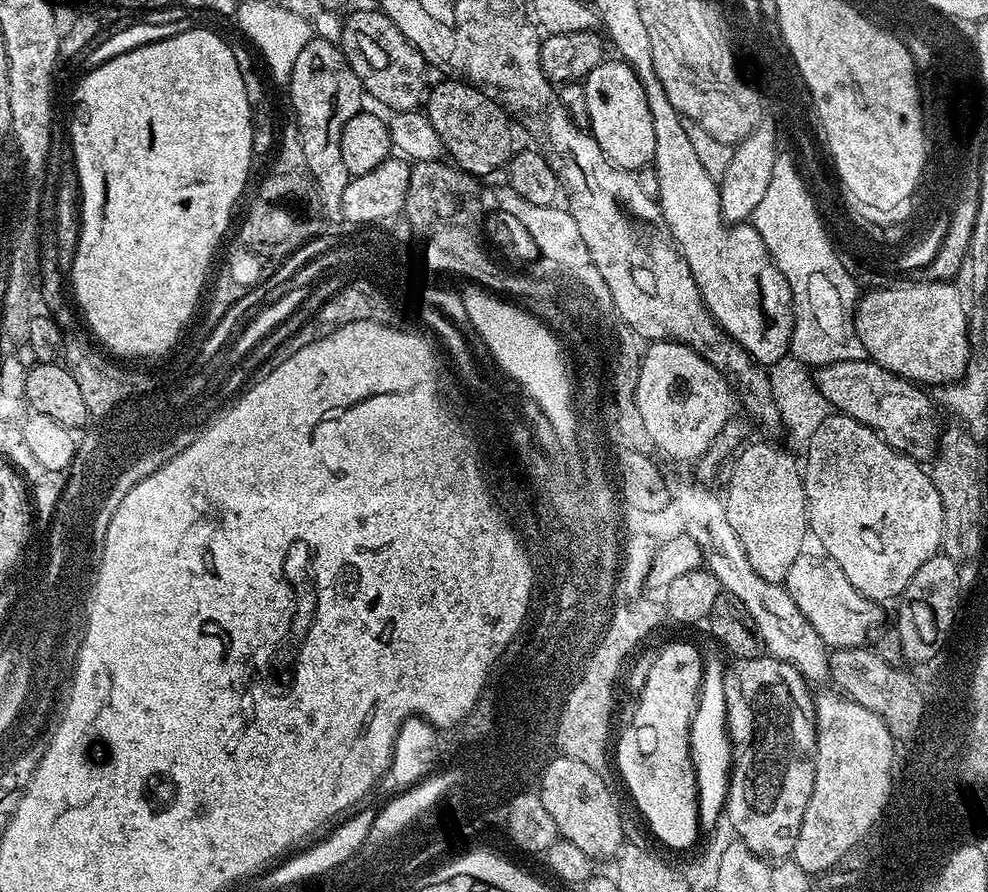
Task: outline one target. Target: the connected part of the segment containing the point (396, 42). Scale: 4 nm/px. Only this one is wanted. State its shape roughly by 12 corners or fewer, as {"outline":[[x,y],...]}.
{"outline":[[388,22],[346,28],[365,95],[390,112],[417,111],[430,73]]}

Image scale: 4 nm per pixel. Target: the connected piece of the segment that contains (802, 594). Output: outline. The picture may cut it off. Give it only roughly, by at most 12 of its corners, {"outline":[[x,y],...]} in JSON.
{"outline":[[820,554],[796,559],[796,605],[829,649],[863,647],[853,586]]}

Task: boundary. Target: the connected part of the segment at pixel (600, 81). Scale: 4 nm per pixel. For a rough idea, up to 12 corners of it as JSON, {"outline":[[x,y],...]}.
{"outline":[[601,60],[583,81],[588,128],[619,168],[654,158],[636,71]]}

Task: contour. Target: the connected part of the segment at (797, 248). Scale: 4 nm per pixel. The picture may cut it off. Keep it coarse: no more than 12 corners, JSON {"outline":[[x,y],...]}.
{"outline":[[804,187],[750,217],[792,291],[790,355],[865,359],[858,280]]}

